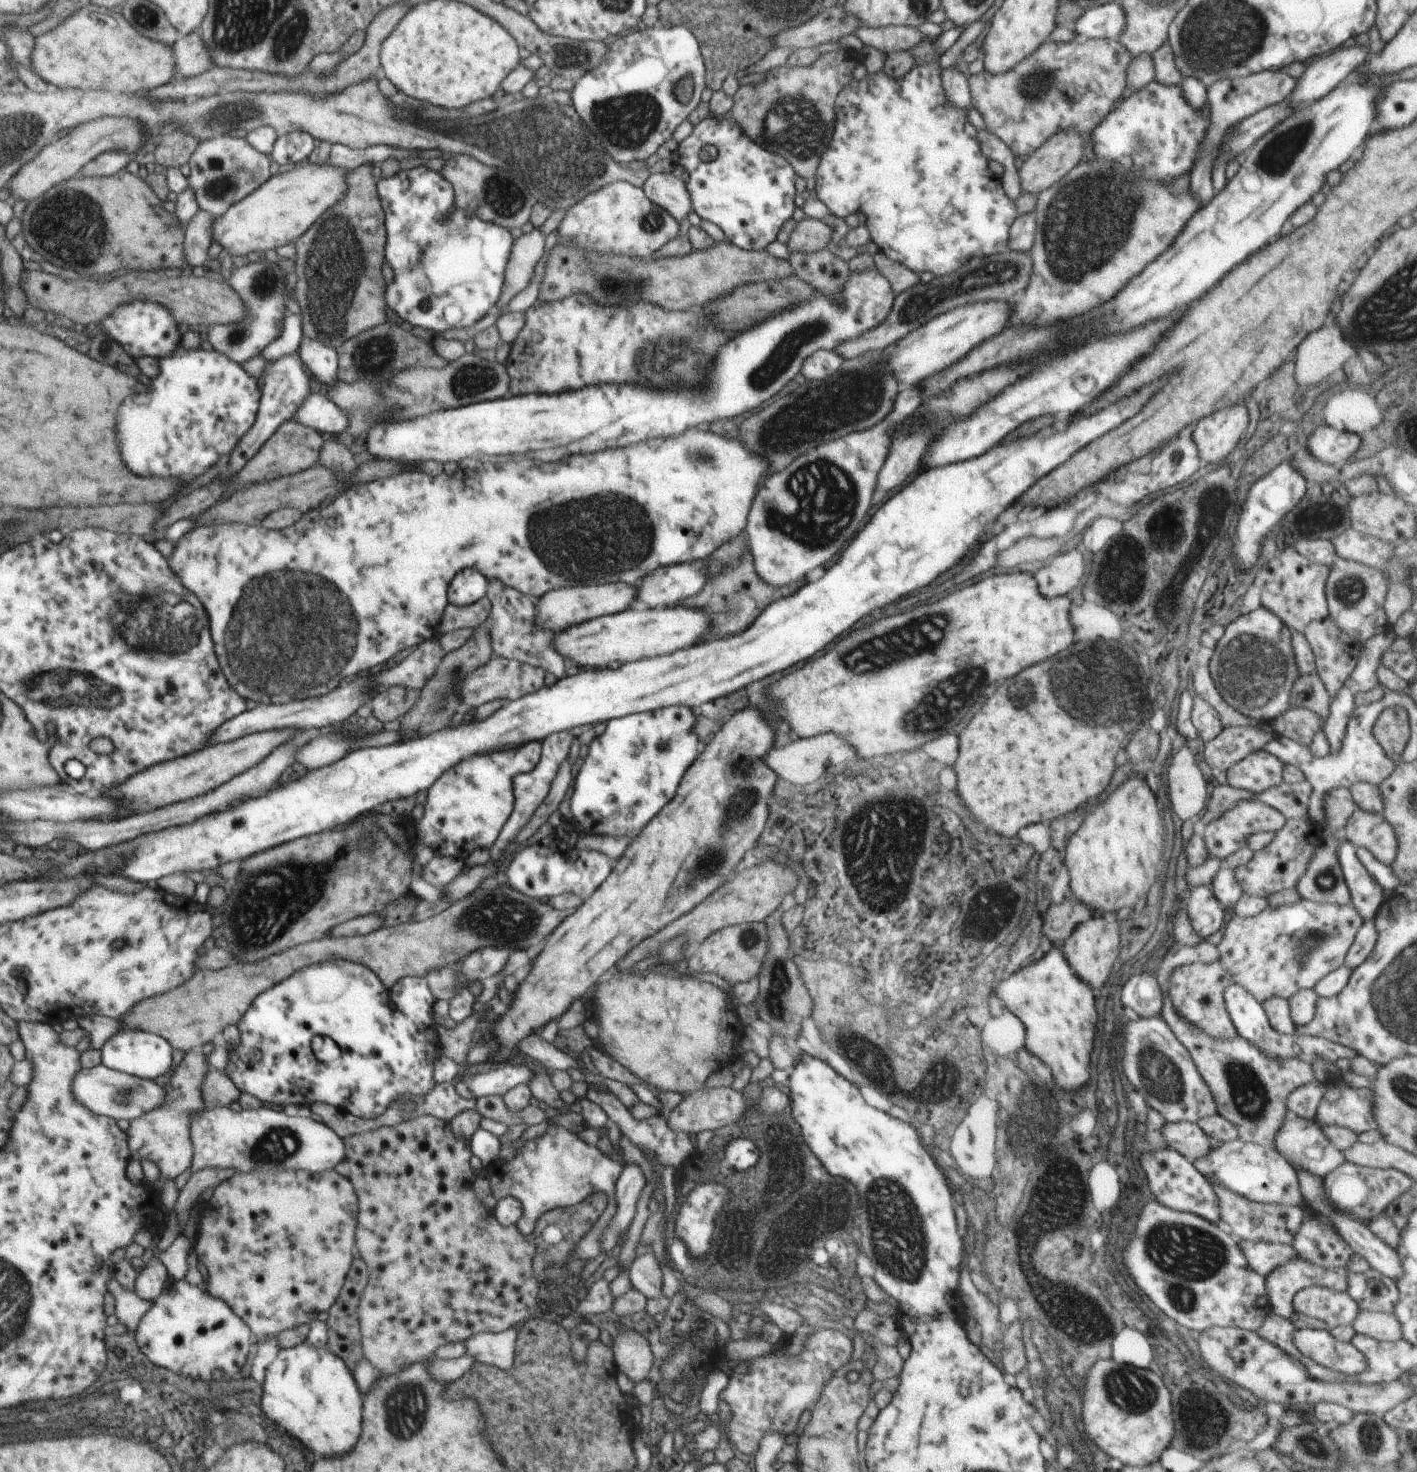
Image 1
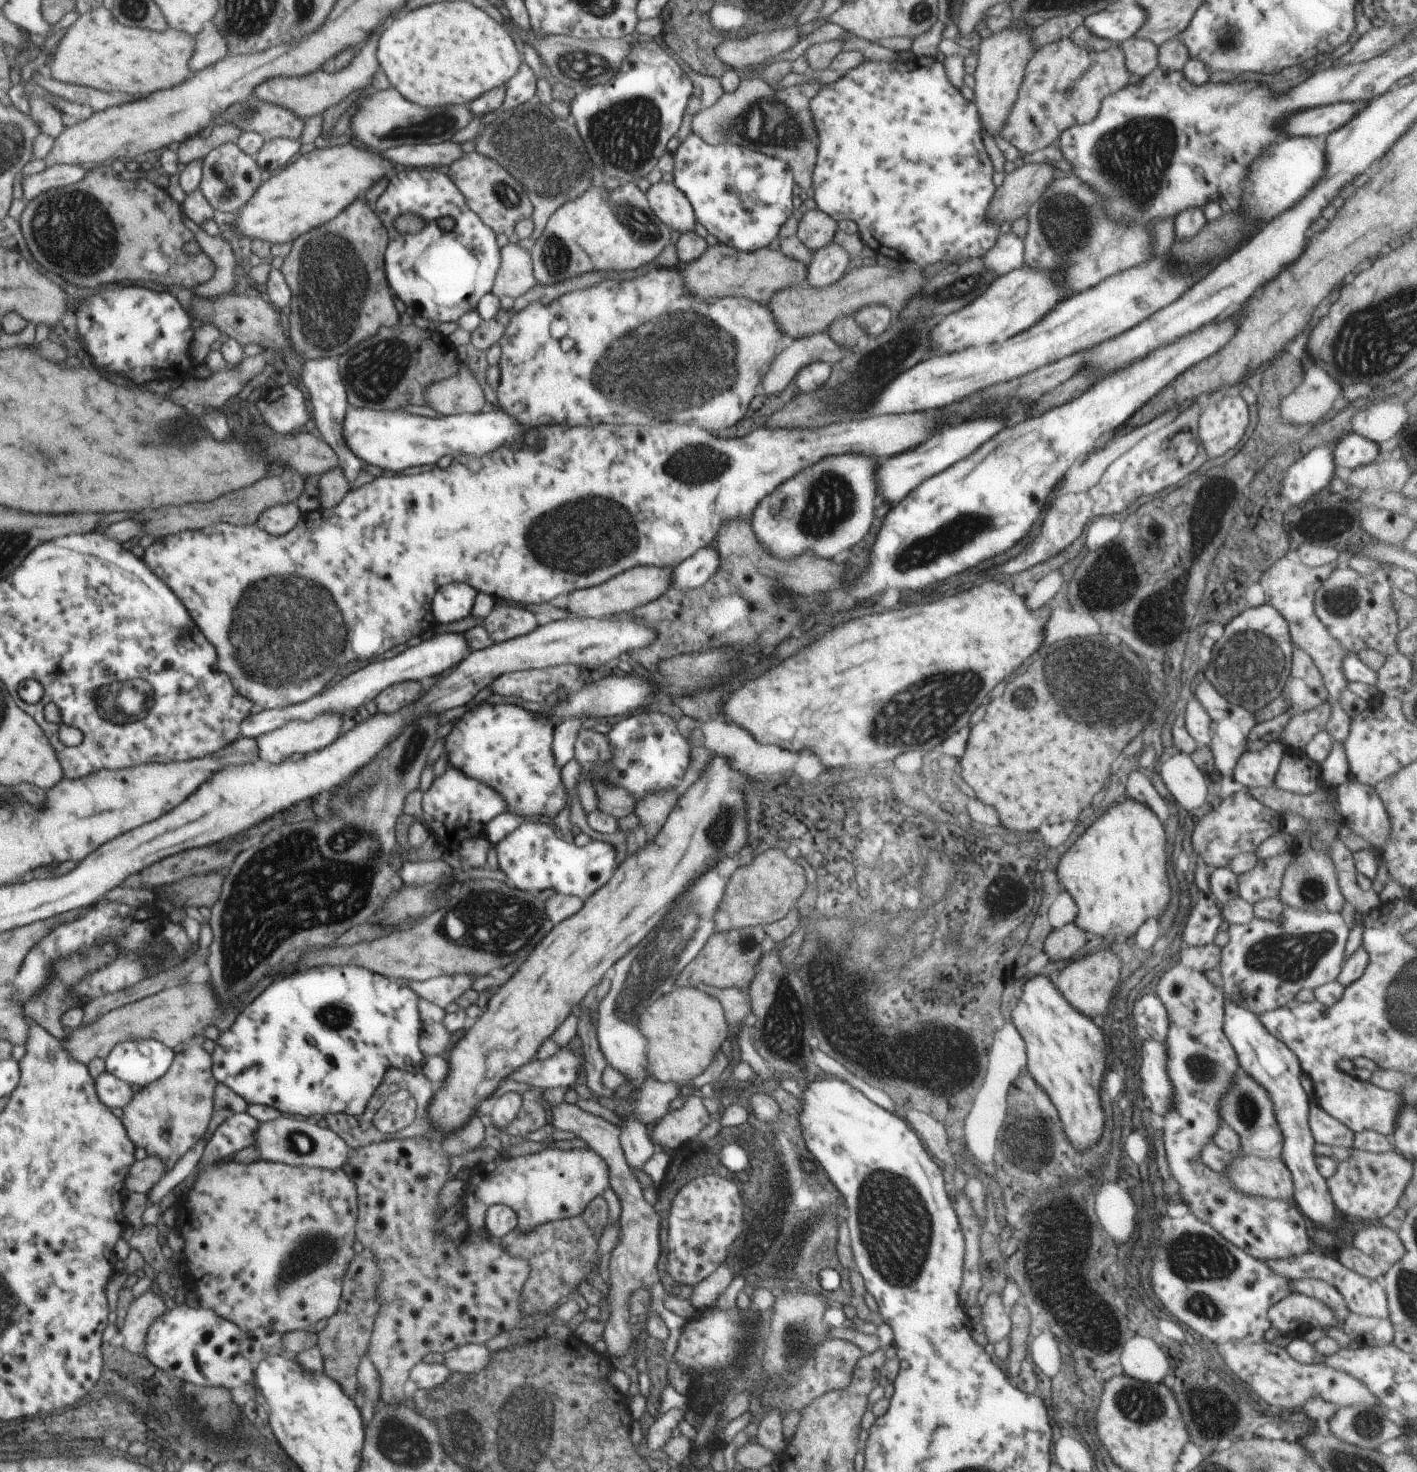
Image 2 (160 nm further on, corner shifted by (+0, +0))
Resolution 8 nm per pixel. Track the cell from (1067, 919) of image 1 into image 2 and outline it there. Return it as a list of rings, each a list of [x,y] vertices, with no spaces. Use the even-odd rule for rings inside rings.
[[[1070,923],[1050,932],[1043,944],[1043,951],[1048,954],[1049,960],[1054,962],[1074,960],[1074,954],[1084,948],[1089,938],[1075,923]]]

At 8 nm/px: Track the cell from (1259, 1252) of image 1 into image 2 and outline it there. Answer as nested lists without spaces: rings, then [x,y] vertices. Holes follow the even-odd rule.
[[[1308,1252],[1295,1257],[1279,1260],[1268,1260],[1266,1264],[1276,1273],[1289,1280],[1299,1281],[1302,1279],[1318,1279],[1332,1285],[1346,1301],[1347,1308],[1351,1313],[1360,1316],[1372,1316],[1382,1319],[1389,1318],[1387,1307],[1387,1294],[1384,1292],[1381,1280],[1369,1279],[1360,1276],[1353,1270],[1346,1268],[1339,1259],[1320,1252]]]

